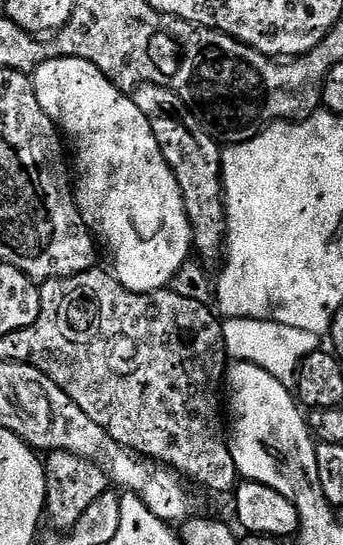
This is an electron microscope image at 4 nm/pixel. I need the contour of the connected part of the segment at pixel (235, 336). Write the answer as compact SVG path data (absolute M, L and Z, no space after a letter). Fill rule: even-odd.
M227 318L222 322L222 335L227 355L234 362L247 362L264 368L280 384L297 387L298 369L302 361L320 348L319 335L304 332L301 328L288 328L288 324L276 324L268 320L248 320L247 318Z

